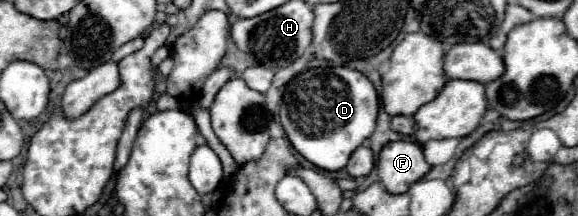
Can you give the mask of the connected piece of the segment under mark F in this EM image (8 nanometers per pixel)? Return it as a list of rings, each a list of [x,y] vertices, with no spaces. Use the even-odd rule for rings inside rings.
[[[409,140],[387,144],[377,162],[379,180],[391,194],[403,194],[411,184],[421,180],[431,166],[423,158],[423,148]]]

